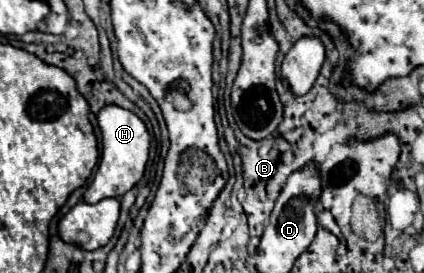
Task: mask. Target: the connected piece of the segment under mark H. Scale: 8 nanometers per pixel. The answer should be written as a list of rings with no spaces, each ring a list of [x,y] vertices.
[[[105,105],[97,113],[97,123],[101,129],[101,159],[93,181],[89,183],[83,199],[87,203],[97,203],[107,197],[121,197],[143,177],[145,163],[149,159],[149,133],[145,123],[131,111],[119,105]]]

